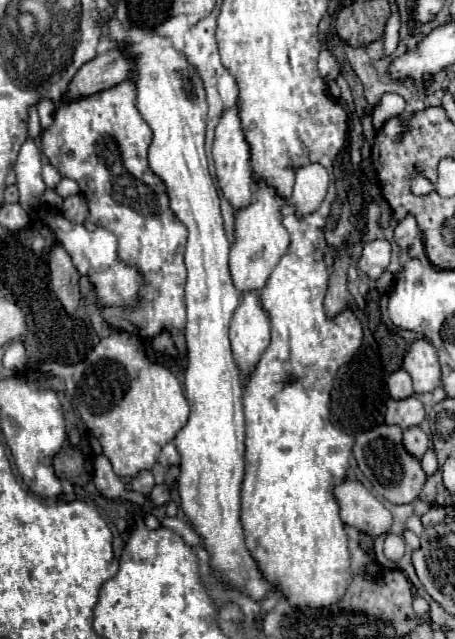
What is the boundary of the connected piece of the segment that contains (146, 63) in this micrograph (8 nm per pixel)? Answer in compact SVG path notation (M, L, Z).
M117 16L103 20L107 38L133 58L131 80L137 96L135 106L153 130L149 144L149 166L163 180L169 194L169 206L179 222L189 230L185 266L185 302L187 302L187 370L185 396L191 408L189 422L175 436L175 446L181 454L179 496L181 510L197 530L203 546L211 552L213 566L221 578L233 582L245 596L261 600L271 582L261 574L255 558L245 546L241 526L241 482L243 482L243 452L245 452L245 422L241 404L239 370L229 348L229 324L239 306L239 294L229 274L229 240L223 228L219 198L209 174L205 156L207 130L207 98L201 76L187 62L173 42L151 28L141 28L131 22L121 22Z

